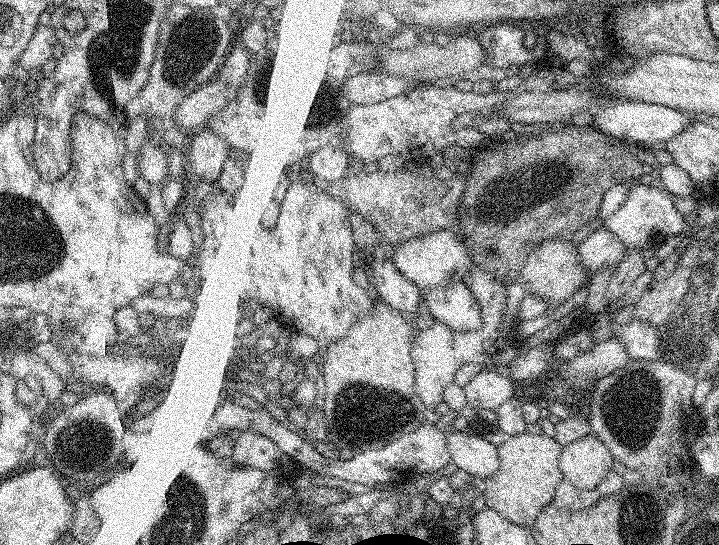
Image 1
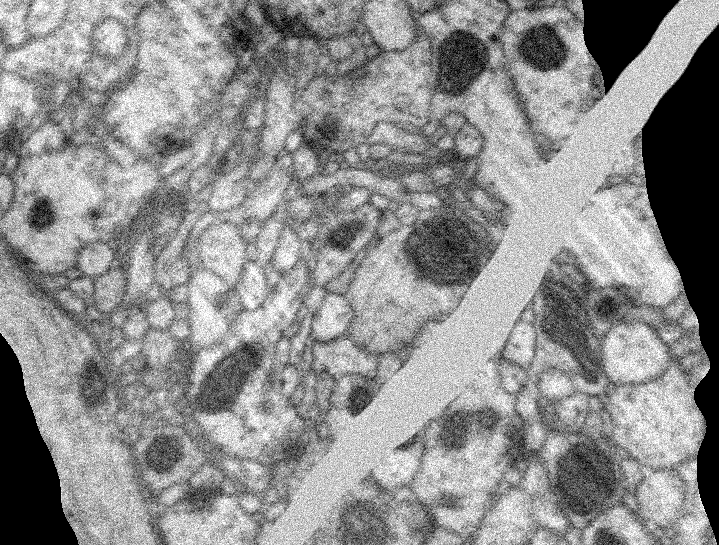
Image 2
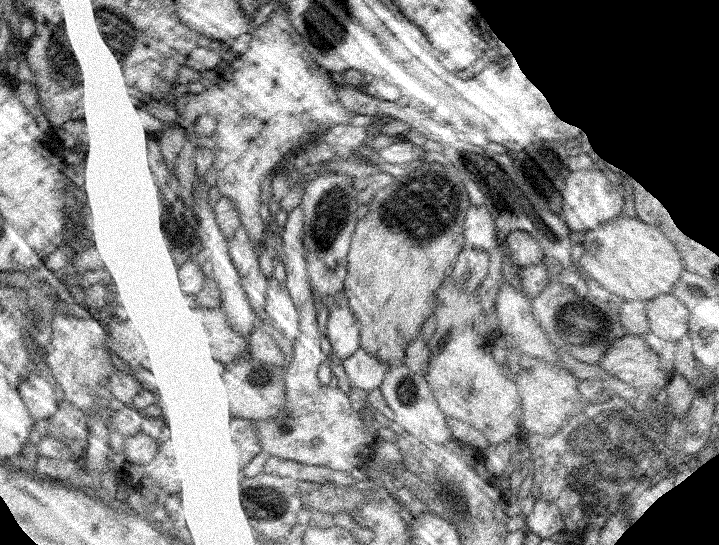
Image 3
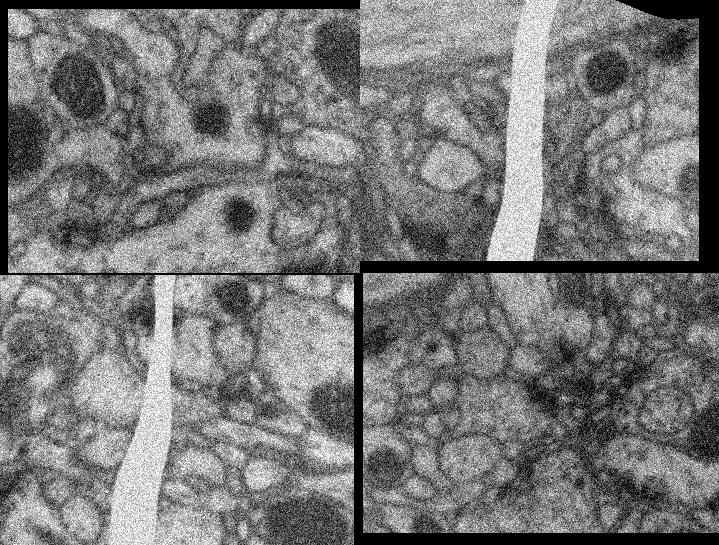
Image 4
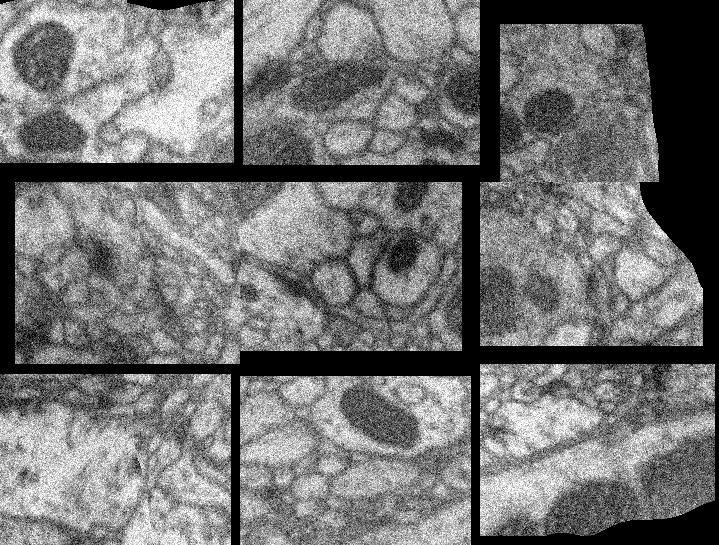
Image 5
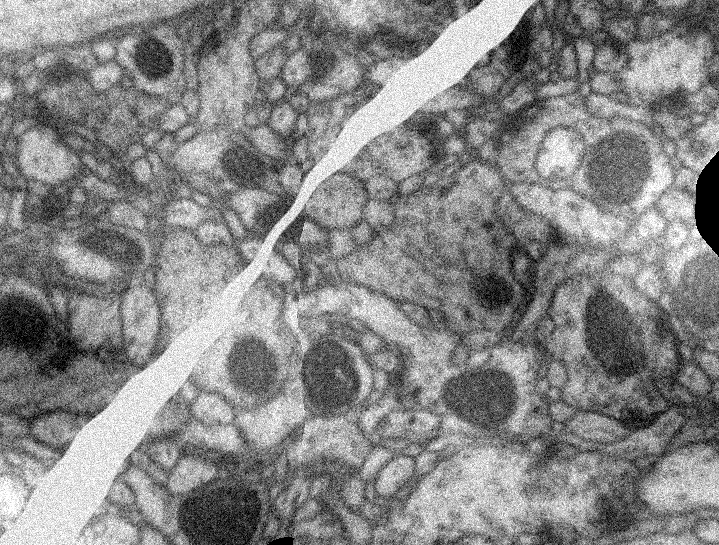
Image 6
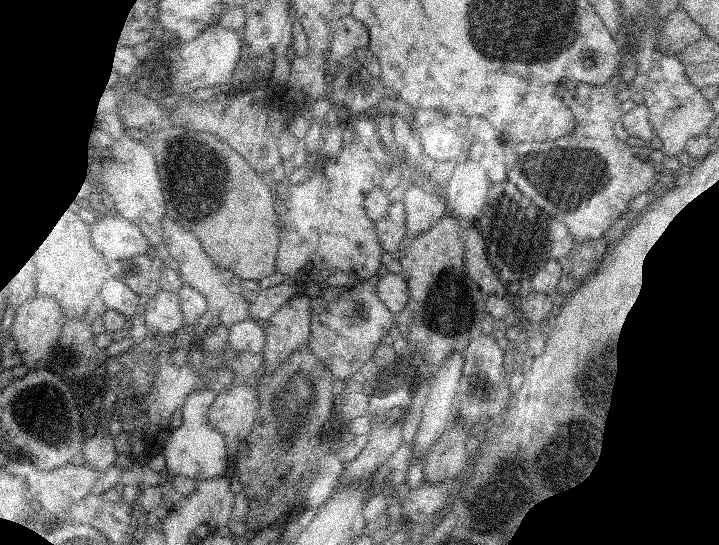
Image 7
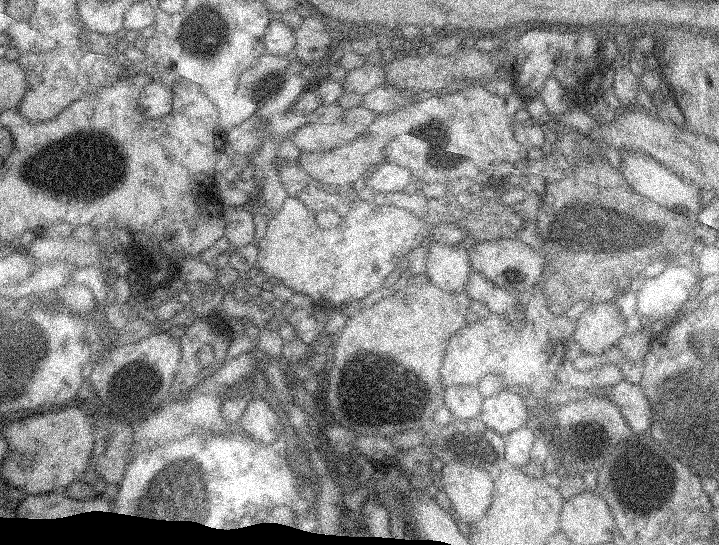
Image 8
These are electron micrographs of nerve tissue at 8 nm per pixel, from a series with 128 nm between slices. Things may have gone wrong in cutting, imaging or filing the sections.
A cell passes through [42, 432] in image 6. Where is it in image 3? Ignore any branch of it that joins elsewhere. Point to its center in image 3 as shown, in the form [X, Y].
[627, 358]

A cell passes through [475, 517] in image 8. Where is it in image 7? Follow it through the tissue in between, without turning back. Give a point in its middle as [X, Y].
[118, 237]

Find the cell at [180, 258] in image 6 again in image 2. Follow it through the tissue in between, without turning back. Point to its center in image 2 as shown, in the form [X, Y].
[417, 272]

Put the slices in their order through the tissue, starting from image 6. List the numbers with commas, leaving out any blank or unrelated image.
6, 4, 3, 2, 5, 8, 1, 7

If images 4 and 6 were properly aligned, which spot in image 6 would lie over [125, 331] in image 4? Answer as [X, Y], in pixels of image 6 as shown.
[48, 305]

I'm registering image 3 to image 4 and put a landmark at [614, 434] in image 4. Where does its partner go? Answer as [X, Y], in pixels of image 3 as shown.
[16, 224]

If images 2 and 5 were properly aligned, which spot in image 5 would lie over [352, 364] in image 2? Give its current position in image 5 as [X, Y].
[369, 270]

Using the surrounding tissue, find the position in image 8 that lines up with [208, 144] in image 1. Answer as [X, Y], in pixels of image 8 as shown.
[297, 173]

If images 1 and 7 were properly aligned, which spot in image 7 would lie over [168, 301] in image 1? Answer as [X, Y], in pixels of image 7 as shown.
[359, 79]

